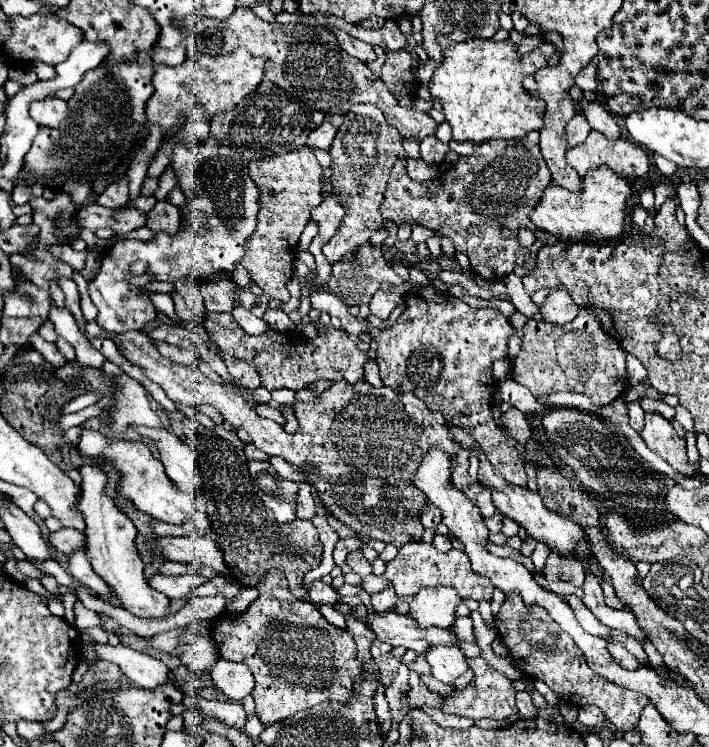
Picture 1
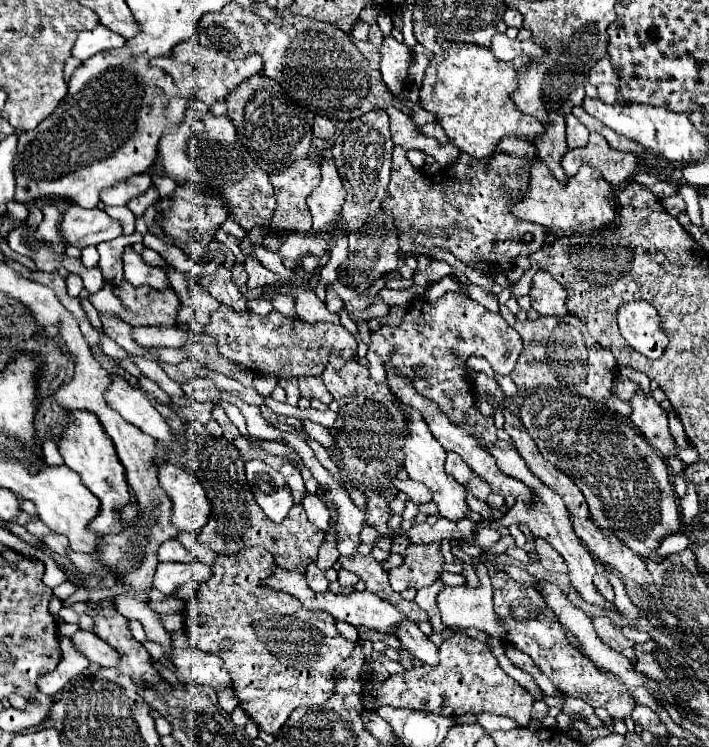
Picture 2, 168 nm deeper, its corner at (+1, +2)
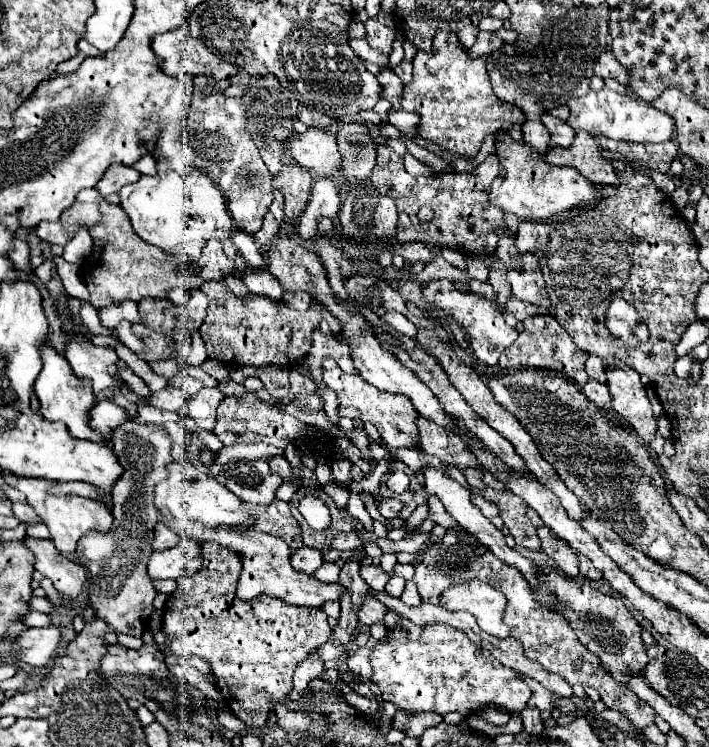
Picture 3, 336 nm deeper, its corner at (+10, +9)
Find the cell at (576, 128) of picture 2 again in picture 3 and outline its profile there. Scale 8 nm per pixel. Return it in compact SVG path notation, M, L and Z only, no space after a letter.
M543 114L541 122L543 122L543 126L547 128L547 132L551 136L551 146L567 148L573 142L575 132L573 132L573 128L567 122L561 122L561 120L557 120L557 118L549 116L549 114Z

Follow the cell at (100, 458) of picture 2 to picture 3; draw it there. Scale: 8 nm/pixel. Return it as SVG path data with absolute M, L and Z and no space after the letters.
M49 340L41 346L41 360L43 360L43 370L37 376L35 382L35 394L41 402L41 414L51 420L51 422L65 422L69 432L75 438L83 438L83 440L93 440L99 442L103 440L95 430L89 428L89 410L93 406L93 390L89 390L89 382L85 382L83 378L77 378L69 366L69 362L57 354L57 350L53 350L53 346L49 346Z

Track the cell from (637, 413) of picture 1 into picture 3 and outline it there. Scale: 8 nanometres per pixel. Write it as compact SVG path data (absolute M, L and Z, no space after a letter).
M589 378L589 382L583 386L583 394L599 406L609 406L611 404L611 394L609 394L607 386L593 380L593 378Z

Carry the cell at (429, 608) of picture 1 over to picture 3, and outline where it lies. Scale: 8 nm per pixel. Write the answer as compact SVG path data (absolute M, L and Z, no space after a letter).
M465 582L461 586L451 586L441 598L441 606L453 612L471 612L481 630L499 638L511 636L509 626L503 622L505 602L505 596L485 582Z

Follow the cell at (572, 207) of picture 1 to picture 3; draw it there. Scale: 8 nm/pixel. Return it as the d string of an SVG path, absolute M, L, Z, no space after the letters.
M507 132L497 136L495 154L499 156L499 166L505 174L499 174L499 178L491 184L489 202L503 212L513 212L519 220L541 222L577 204L591 204L595 200L595 186L577 170L565 166L549 166L543 156L533 152L531 146L515 142Z

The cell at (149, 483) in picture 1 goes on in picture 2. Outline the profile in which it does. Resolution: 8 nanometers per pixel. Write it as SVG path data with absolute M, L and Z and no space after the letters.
M162 463L158 481L172 499L172 525L180 531L198 533L210 515L210 503L198 479L178 465Z

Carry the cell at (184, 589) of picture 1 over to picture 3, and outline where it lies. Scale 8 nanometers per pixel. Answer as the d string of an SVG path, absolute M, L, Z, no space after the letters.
M181 538L181 542L173 548L153 552L149 558L149 576L157 578L181 578L191 576L201 568L201 544L189 538Z

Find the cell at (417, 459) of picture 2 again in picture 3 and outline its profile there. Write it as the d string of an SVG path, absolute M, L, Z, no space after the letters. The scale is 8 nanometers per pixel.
M327 358L323 362L323 382L327 386L331 386L335 390L335 394L337 394L339 416L359 418L363 422L371 422L391 450L395 450L395 448L411 448L417 442L417 426L415 426L417 410L409 402L409 398L405 398L403 394L381 392L373 384L365 382L361 376L345 374L337 366L337 362L333 358Z

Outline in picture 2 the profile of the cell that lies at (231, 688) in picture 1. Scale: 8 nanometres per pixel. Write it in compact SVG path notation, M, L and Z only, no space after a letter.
M228 685L228 687L224 687L224 689L218 691L218 703L220 703L220 707L222 707L226 713L232 713L232 711L234 711L234 707L238 705L238 697L236 697L232 685Z

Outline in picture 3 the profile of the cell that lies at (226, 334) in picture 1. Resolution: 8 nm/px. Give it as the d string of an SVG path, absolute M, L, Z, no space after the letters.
M205 282L201 292L205 292L209 298L207 318L199 328L209 358L215 358L227 366L293 366L297 360L307 356L311 334L317 324L317 312L297 312L265 296L241 300L223 282Z

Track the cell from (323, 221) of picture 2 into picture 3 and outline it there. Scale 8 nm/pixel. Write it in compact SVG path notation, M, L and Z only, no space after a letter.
M309 128L289 144L291 158L315 174L328 177L339 170L341 154L337 150L335 136L319 128Z

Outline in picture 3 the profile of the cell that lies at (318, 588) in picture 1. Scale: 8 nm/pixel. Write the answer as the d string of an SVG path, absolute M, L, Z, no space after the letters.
M309 546L297 548L291 554L291 564L293 564L293 568L297 568L301 572L313 574L323 564L323 552L317 548L309 548Z

